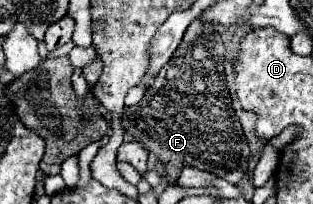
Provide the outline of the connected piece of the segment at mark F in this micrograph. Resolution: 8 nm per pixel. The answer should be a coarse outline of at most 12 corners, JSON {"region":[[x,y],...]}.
{"region":[[197,17],[121,127],[159,159],[233,185],[251,147],[225,45]]}

